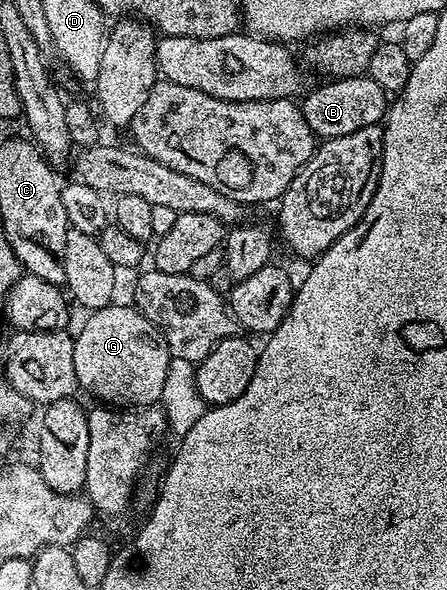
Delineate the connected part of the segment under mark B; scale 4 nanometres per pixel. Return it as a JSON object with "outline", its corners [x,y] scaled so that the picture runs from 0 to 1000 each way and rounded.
{"outline":[[[817,127],[734,134],[723,141],[727,144],[711,146],[698,159],[691,156],[676,171],[685,208],[694,208],[694,222],[707,227],[709,234],[732,236],[756,229],[783,229],[783,222],[848,212],[861,203],[872,183],[872,164],[855,147],[846,147],[846,141],[837,141],[837,134]]]}

